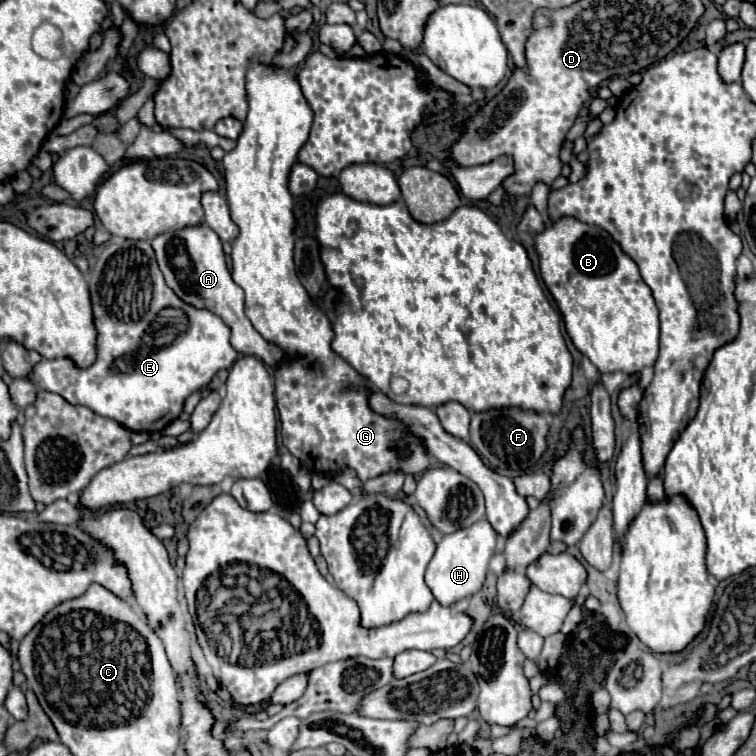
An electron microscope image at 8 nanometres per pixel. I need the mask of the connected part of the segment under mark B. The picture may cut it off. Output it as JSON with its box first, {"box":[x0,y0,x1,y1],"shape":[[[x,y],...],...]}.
{"box":[533,216,659,374],"shape":[[[571,216],[549,220],[545,230],[533,236],[533,242],[539,254],[541,276],[563,314],[565,330],[575,348],[585,354],[601,374],[615,370],[635,374],[645,366],[653,366],[659,350],[659,312],[649,286],[639,276],[639,268],[633,258],[629,258],[605,230]]]}

